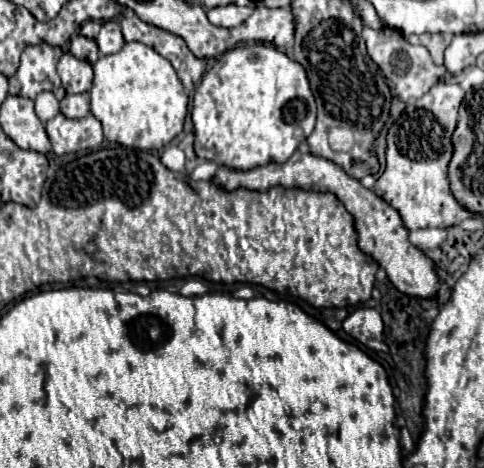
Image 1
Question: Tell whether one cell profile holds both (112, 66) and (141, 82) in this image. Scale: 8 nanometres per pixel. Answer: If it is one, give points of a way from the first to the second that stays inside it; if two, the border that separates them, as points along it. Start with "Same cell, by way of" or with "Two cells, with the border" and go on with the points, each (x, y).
Same cell, by way of (129, 75)

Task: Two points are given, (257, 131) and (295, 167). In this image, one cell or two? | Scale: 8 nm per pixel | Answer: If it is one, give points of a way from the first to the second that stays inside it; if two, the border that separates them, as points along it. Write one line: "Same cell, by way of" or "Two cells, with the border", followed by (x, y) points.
Two cells, with the border (221, 167), (251, 170), (258, 166), (271, 164), (272, 162), (283, 164), (296, 151)

